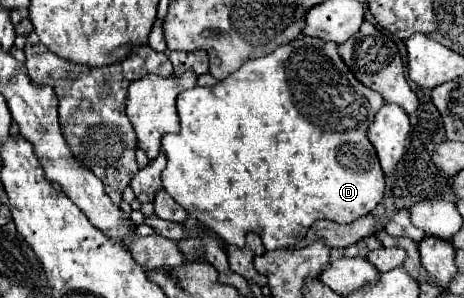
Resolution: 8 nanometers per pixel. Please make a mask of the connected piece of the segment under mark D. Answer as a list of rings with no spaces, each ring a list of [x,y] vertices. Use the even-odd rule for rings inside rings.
[[[298,36],[292,44],[286,44],[286,48],[276,48],[276,52],[272,52],[268,56],[252,58],[252,60],[244,62],[242,68],[236,70],[226,80],[220,80],[210,88],[192,88],[178,96],[176,106],[178,106],[182,130],[180,130],[180,134],[168,134],[162,140],[162,150],[168,158],[168,166],[162,172],[162,184],[164,184],[164,190],[180,206],[184,206],[190,216],[196,216],[206,228],[216,232],[226,244],[244,248],[246,234],[254,232],[262,238],[262,244],[266,250],[288,248],[288,246],[294,246],[296,242],[300,242],[306,236],[308,228],[316,220],[334,220],[336,224],[350,224],[350,222],[366,216],[368,212],[372,212],[376,208],[376,204],[382,200],[384,172],[380,168],[374,146],[366,138],[366,130],[368,130],[368,124],[372,122],[372,116],[384,104],[384,98],[378,92],[364,88],[364,84],[360,84],[352,76],[352,72],[348,72],[346,64],[340,60],[336,48],[338,48],[336,44],[312,40],[308,36]]]

